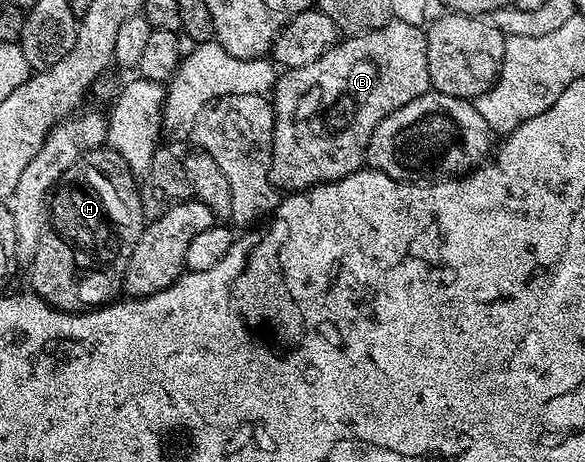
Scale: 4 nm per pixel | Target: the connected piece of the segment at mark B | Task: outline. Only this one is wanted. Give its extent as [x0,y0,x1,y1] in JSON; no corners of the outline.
[270,18,431,194]

